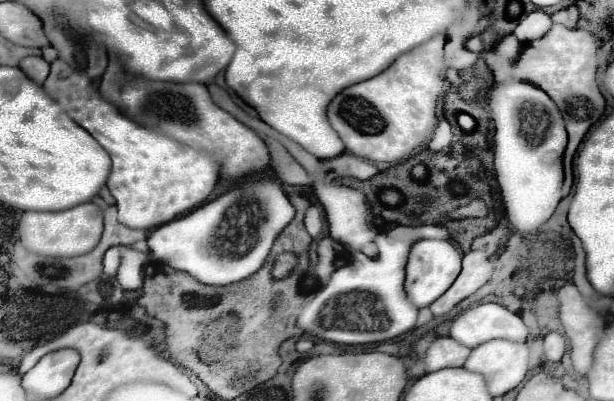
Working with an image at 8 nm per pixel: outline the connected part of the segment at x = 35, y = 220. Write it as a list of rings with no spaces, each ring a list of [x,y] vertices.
[[[83,203],[73,209],[57,213],[37,213],[27,211],[21,215],[17,225],[17,235],[23,247],[37,255],[47,257],[77,257],[89,253],[101,239],[103,233],[103,215],[95,203]]]

